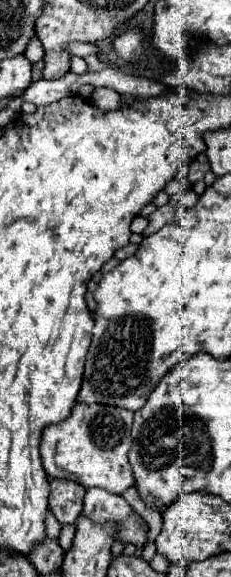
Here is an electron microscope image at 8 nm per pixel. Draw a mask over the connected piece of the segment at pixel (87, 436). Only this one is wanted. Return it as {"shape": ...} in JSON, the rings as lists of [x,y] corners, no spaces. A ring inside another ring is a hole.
{"shape":[[[76,403],[66,421],[48,425],[42,431],[40,453],[42,465],[48,477],[72,479],[86,489],[102,487],[110,493],[122,495],[134,485],[134,473],[128,463],[128,451],[132,447],[132,417],[134,413],[122,407],[102,403]]]}

